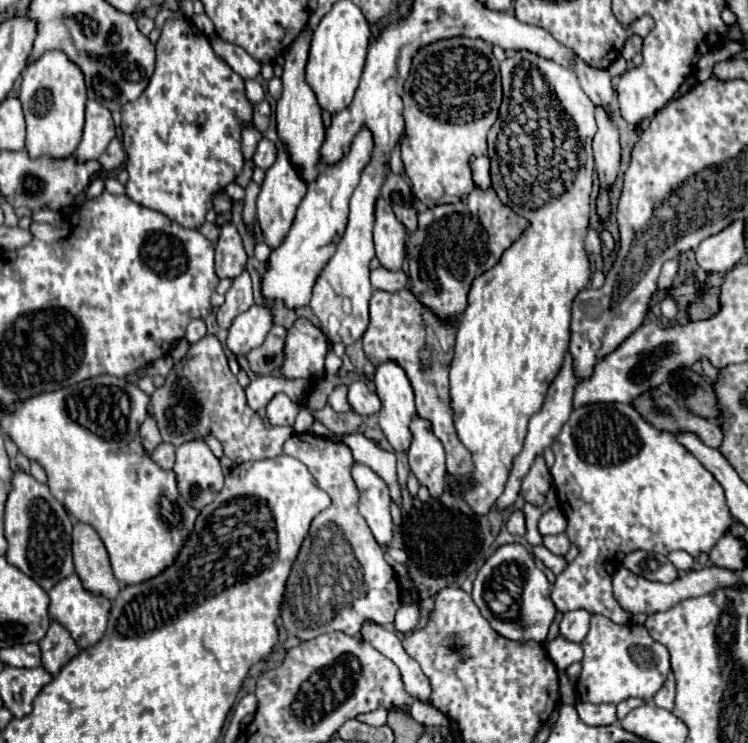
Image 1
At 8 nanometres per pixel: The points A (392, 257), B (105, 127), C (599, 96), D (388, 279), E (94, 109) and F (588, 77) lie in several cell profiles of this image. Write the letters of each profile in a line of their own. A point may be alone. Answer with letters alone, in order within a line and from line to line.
A
B E
C F
D

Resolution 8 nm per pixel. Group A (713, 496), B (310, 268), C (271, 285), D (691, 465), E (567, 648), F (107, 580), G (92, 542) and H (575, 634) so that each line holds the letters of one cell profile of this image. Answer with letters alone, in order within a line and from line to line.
A D
B C
E
F G
H

